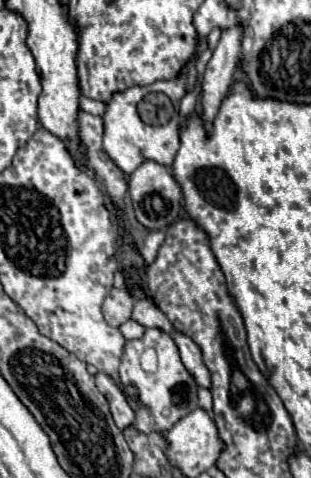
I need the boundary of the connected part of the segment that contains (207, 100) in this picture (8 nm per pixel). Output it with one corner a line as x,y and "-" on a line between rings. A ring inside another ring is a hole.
228,28
222,32
222,38
204,70
204,80
202,80
202,96
200,96
200,118
204,122
206,132
212,132
212,122
220,110
222,100
226,98
230,84
232,84
232,76
234,70
240,62
240,36
242,30
236,28

